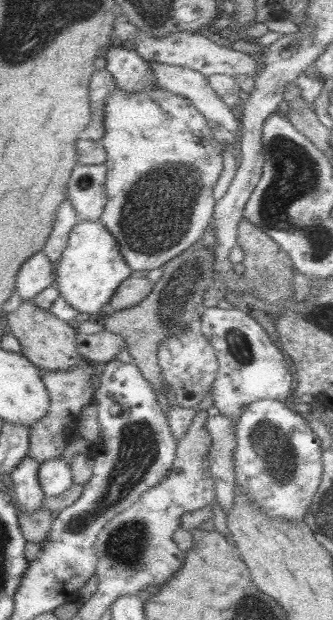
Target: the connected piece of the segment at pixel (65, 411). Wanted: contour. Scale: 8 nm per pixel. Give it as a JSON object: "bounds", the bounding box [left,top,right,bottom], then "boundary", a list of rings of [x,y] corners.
{"bounds":[29,366,94,463],"boundary":[[[76,366],[65,371],[44,371],[41,377],[50,397],[50,410],[44,416],[44,420],[34,422],[34,426],[29,430],[29,456],[37,463],[45,460],[61,457],[67,445],[75,438],[74,428],[78,428],[81,413],[89,404],[94,403],[92,394],[92,376],[94,367]]]}

